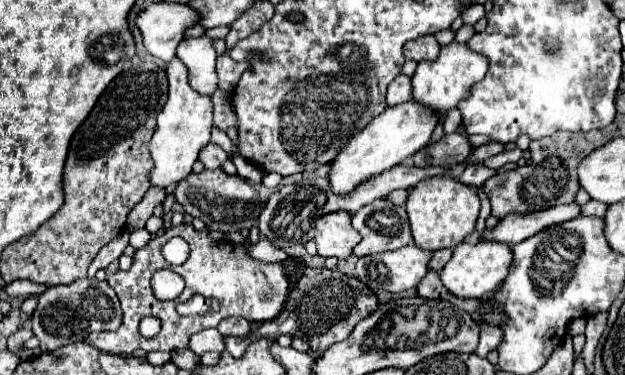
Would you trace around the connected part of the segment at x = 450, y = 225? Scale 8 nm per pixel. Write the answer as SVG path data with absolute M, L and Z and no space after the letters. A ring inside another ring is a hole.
M434 176L418 182L410 190L406 200L406 212L410 218L414 244L434 252L440 248L454 248L456 244L464 242L468 234L474 232L480 212L480 198L472 186L466 186L460 180L448 176Z

